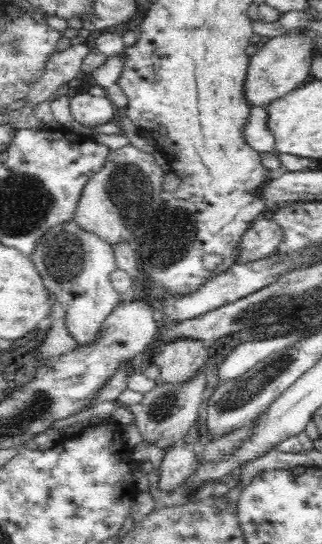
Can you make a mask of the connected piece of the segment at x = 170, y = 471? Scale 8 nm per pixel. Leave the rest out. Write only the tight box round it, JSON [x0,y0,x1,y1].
[158,445,197,494]

